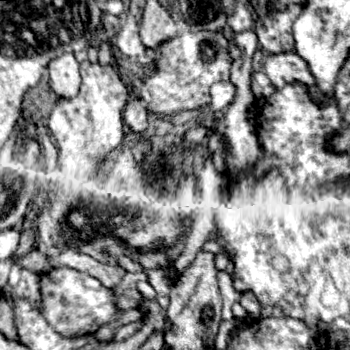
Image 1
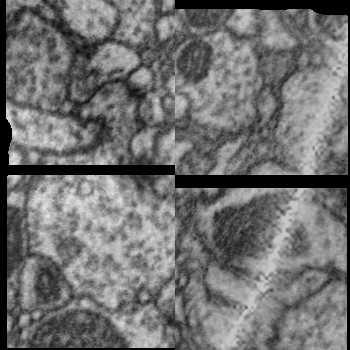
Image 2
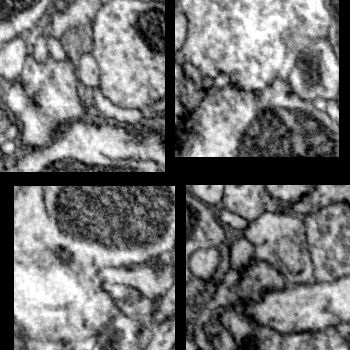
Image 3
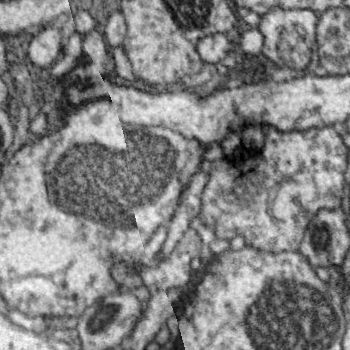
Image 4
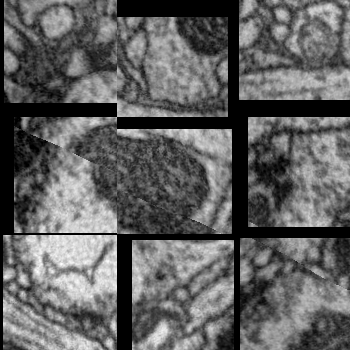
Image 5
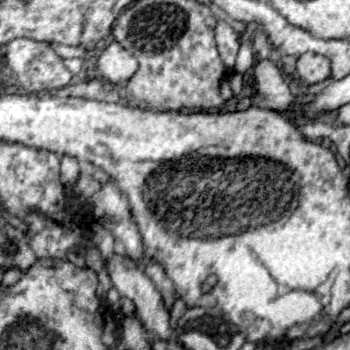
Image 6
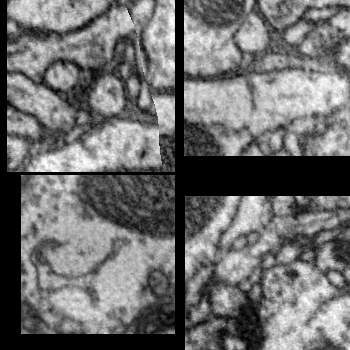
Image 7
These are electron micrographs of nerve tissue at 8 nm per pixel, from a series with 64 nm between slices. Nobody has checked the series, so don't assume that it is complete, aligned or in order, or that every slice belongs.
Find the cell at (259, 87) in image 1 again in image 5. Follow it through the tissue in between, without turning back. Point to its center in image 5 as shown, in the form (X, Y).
(280, 32)

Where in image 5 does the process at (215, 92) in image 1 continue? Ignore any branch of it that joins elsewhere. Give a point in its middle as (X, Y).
(245, 35)

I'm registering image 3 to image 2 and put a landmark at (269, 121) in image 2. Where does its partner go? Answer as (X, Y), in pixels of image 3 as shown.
(84, 101)

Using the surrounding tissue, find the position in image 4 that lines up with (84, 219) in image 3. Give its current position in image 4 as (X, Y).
(82, 191)

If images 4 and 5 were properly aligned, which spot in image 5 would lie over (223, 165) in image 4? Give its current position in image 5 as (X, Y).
(254, 170)

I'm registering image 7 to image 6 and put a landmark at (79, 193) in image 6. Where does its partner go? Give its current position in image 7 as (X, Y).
(278, 200)

